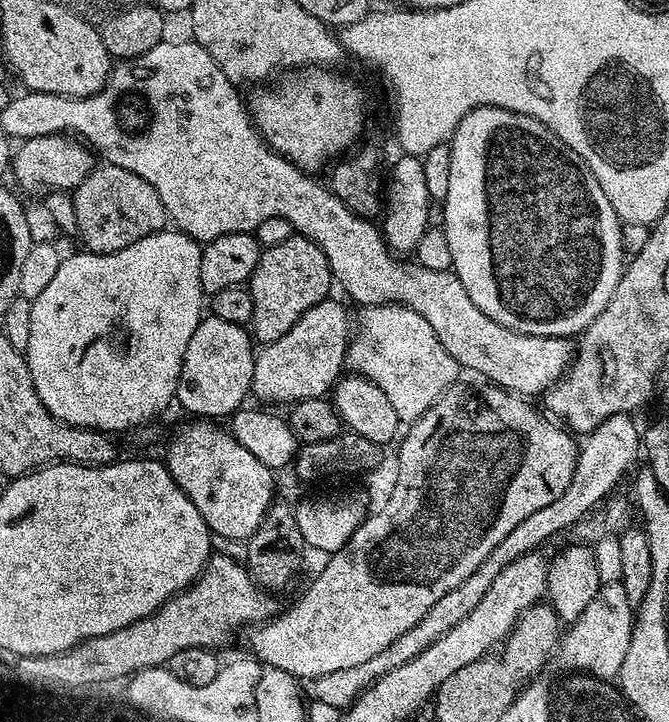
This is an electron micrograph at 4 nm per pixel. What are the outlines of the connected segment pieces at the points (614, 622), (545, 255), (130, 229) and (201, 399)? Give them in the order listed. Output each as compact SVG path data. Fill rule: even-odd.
M617 582L601 583L598 594L590 601L590 606L578 614L573 624L567 625L558 645L558 657L568 670L588 673L600 680L615 681L622 670L626 650L630 650L632 625L634 623L634 606L626 598L626 590Z
M482 106L470 110L470 114L466 114L456 128L456 133L453 134L450 141L450 147L452 149L450 190L442 202L444 240L448 243L449 254L452 255L451 271L456 273L462 286L466 286L466 294L470 294L474 306L478 306L478 310L482 310L482 314L494 318L494 322L515 332L523 332L525 336L567 336L572 338L583 333L584 329L590 326L590 322L594 322L594 318L598 318L598 314L602 314L602 310L606 310L606 302L610 302L610 294L614 294L620 276L626 267L626 255L620 233L622 221L617 216L614 206L610 206L610 198L606 198L606 194L602 194L602 186L598 186L598 178L594 178L590 166L586 166L586 162L582 162L582 158L578 158L578 154L574 154L574 150L570 150L570 146L566 146L553 132L549 132L542 122L538 122L526 114L518 114L494 106Z
M107 162L92 169L92 173L75 188L72 201L78 214L79 239L84 240L83 247L89 252L117 252L126 246L134 246L134 242L150 234L165 231L166 228L166 213L162 198L158 198L158 190L154 190L146 178L138 178L138 174Z
M205 315L198 330L194 330L194 338L190 338L190 346L186 346L175 403L193 412L191 415L196 418L231 417L247 401L244 399L249 399L252 390L256 361L252 344L254 340L247 327Z

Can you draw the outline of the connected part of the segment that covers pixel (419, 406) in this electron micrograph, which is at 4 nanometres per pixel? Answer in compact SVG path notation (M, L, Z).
M374 304L363 309L358 320L358 331L354 339L348 345L346 368L349 373L364 376L370 382L378 386L386 394L387 401L397 411L400 422L411 422L418 419L430 406L434 406L436 399L447 388L457 383L456 375L462 372L460 364L450 354L446 354L446 346L438 342L438 334L434 334L434 326L422 318L414 310L410 310L401 304Z

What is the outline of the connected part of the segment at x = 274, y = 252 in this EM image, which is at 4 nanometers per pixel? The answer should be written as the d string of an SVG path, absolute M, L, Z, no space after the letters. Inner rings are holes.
M294 234L286 238L286 242L264 248L250 281L254 298L251 335L261 345L282 338L282 334L286 334L286 330L290 330L290 326L294 326L298 318L310 310L310 306L318 306L318 302L329 299L331 288L334 288L334 281L328 259L313 240Z

